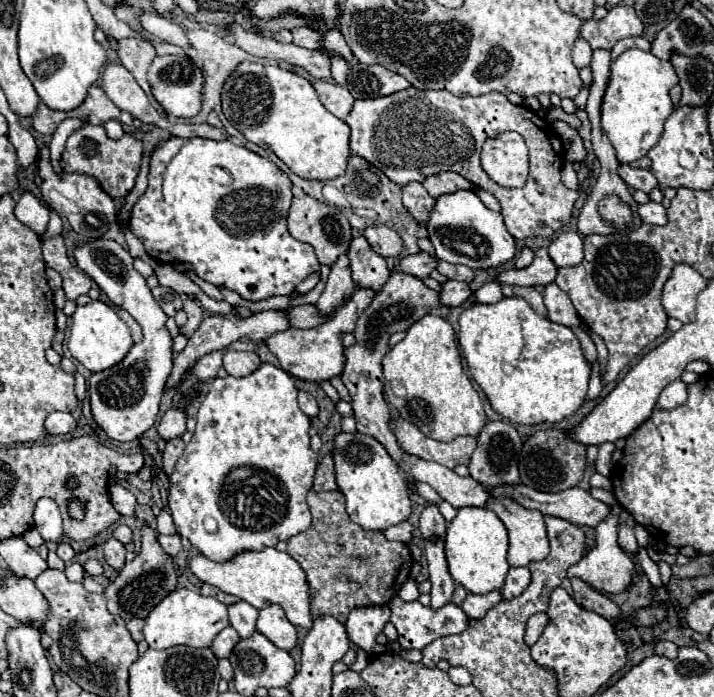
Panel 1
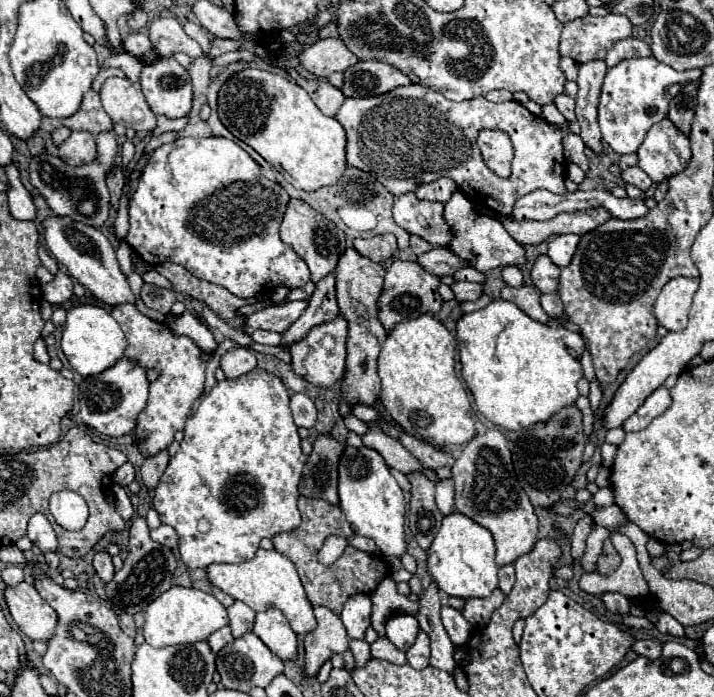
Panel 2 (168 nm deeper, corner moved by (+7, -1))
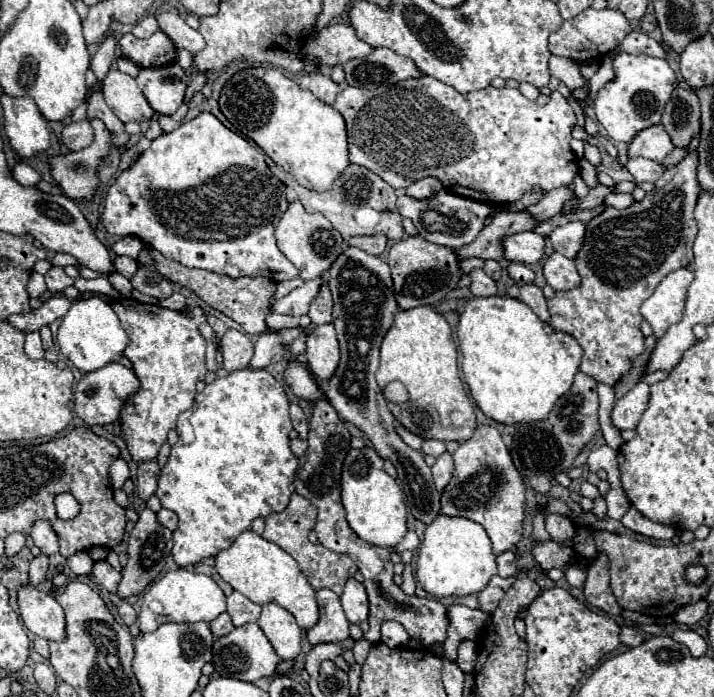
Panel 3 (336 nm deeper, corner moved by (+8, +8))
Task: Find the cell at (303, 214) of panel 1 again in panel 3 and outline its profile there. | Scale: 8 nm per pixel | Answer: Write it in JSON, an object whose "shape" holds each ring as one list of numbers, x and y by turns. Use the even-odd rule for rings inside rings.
{"shape":[[292,201,280,217,280,223,276,225,276,241,280,251,298,267,300,277,306,281,324,275,332,267,334,259,344,251,344,239,332,223,320,213,308,213,300,201]]}

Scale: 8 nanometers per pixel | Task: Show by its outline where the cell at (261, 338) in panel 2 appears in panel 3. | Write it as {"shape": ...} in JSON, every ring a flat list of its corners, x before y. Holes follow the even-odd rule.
{"shape":[[270,313,266,317,266,327,270,327,272,331,284,329,284,327,308,327,308,325,310,325,310,319,306,315,302,315,302,317,290,317,290,315]]}

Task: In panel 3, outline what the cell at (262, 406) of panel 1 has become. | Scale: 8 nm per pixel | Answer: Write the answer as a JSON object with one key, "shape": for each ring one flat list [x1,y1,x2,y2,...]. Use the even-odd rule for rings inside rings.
{"shape":[[246,367,226,377,216,377,196,395,194,405,180,413,176,431,180,437,172,447,168,463,162,467,156,497,162,507,172,509,180,519,174,531,172,555,180,567,186,567,228,549,240,533,250,531,256,517,266,519,272,513,284,511,294,493,298,457,290,449,288,433,292,431,292,421,288,415,288,397,284,387,266,369]]}

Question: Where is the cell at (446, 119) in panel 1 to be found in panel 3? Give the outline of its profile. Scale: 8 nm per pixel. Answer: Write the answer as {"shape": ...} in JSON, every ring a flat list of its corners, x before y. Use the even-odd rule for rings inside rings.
{"shape":[[418,77,398,81,396,85,382,85,374,91,346,87,338,95,334,109,338,109,346,121,350,163,374,171,398,191,418,179,436,177,450,193,484,203,510,203,518,201,522,193,534,185,542,185,546,191,564,185,570,187,574,175,580,171,578,159,570,149,570,133,576,125,576,117,558,91,552,91,550,103,540,107,512,87,486,87,462,95,438,79]]}

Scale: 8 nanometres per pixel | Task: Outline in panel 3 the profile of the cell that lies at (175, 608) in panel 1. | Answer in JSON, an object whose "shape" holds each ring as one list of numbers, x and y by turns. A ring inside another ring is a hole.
{"shape":[[176,569,166,573,162,579,158,579,152,587,146,589,146,593,142,595,138,623,142,633,150,633,164,623,198,623,198,621,210,623,224,611,226,611,226,595,212,577,186,569]]}

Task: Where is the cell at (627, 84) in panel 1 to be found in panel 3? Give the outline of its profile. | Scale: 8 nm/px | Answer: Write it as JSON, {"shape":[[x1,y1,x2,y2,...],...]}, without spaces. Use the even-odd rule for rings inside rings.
{"shape":[[620,53,614,59,614,73,616,77,598,91,594,99,594,111,598,121,604,125,606,133,614,141,630,143,636,137,636,133,660,123,664,105,668,103,676,87,676,75,666,59,630,53]]}

